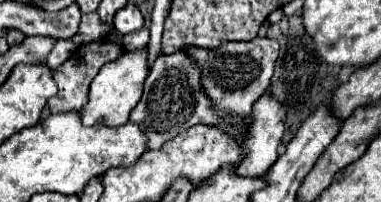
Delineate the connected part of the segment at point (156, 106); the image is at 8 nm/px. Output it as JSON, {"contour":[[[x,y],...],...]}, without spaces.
{"contour":[[[176,51],[172,55],[160,55],[150,67],[144,81],[142,99],[132,109],[130,121],[140,125],[140,129],[146,133],[148,149],[158,149],[168,139],[174,139],[178,133],[188,131],[198,123],[216,125],[220,115],[216,115],[210,99],[204,95],[204,91],[200,91],[200,69],[188,57],[184,57],[184,53]]]}

